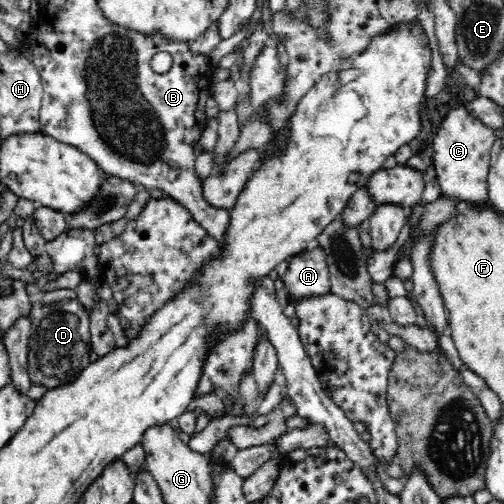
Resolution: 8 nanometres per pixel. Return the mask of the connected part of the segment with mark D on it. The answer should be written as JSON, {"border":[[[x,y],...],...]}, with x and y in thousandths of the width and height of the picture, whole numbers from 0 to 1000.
{"border":[[[129,591],[101,601],[62,601],[63,629],[56,683],[56,738],[63,760],[105,772],[151,758],[151,752],[183,722],[179,702],[179,631],[167,605],[151,593]]]}

